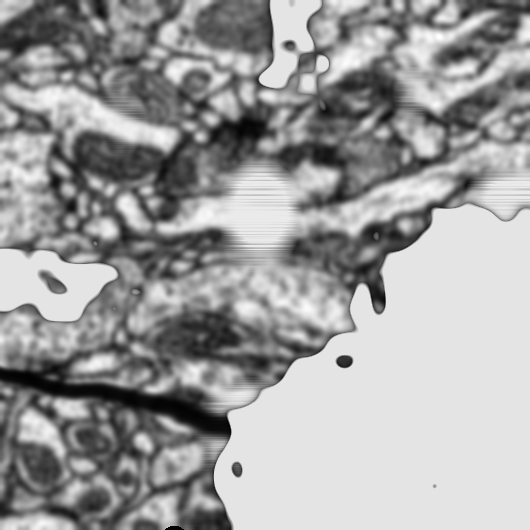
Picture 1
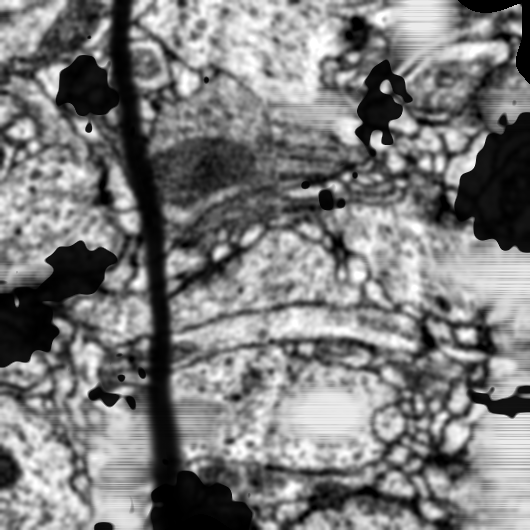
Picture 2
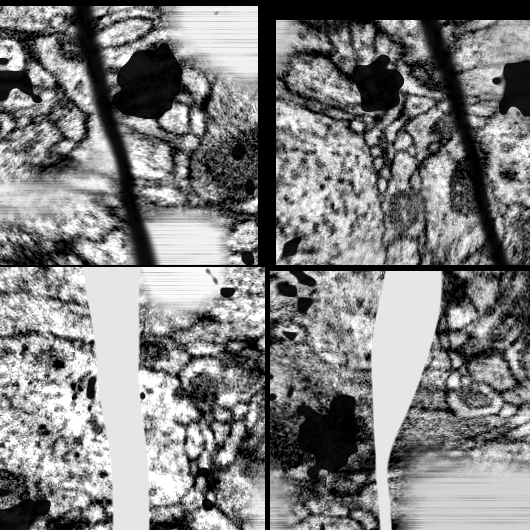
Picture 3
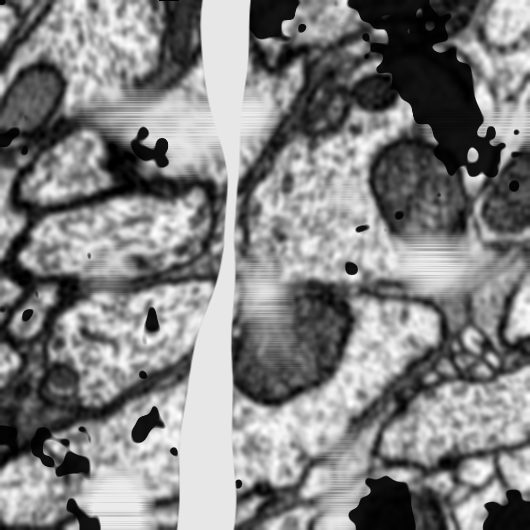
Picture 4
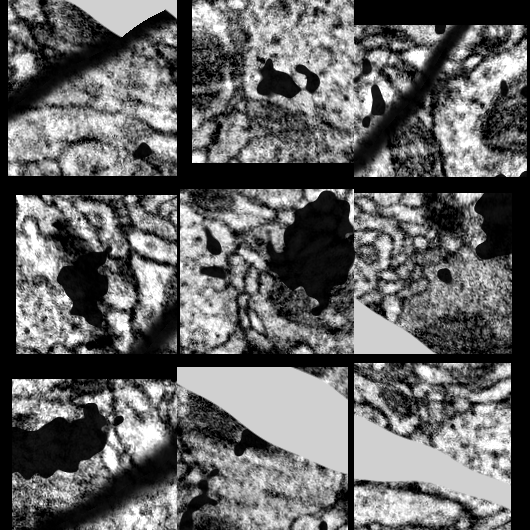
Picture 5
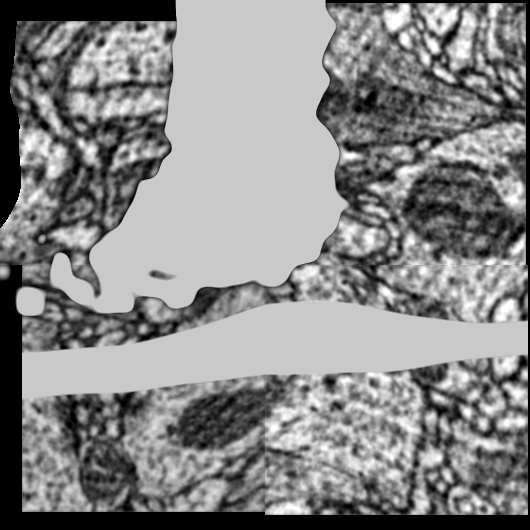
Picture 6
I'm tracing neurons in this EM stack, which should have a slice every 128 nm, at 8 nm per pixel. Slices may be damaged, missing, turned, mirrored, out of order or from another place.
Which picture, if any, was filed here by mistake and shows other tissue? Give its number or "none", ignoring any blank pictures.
4

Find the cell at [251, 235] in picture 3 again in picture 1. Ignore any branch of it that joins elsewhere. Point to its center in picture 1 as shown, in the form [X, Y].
[38, 326]

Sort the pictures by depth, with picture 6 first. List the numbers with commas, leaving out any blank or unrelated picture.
6, 5, 3, 2, 1

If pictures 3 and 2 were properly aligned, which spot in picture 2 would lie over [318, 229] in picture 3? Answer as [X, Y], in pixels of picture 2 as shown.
[2, 504]

